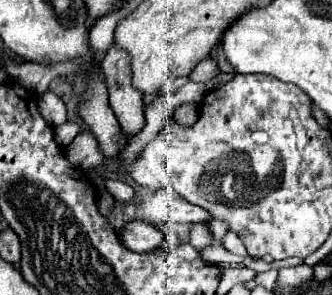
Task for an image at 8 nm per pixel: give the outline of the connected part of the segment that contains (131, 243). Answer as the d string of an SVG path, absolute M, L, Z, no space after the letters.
M140 219L126 223L118 233L120 233L120 243L136 253L146 253L146 251L158 249L164 239L160 229L156 229L150 223L144 223Z

